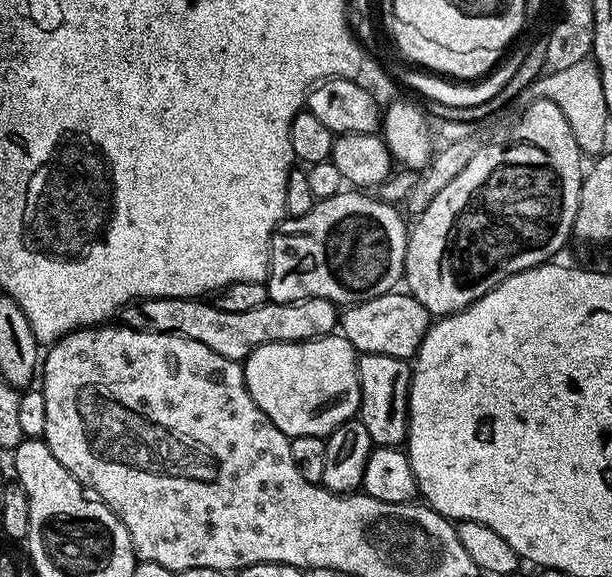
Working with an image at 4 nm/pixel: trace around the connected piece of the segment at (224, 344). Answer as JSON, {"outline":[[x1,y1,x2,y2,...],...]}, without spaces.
{"outline":[[155,298,134,302,124,309,124,327,143,330,144,332,173,332,177,336,186,336,195,342,203,342,203,346,211,346,215,354,223,354,223,358,231,358,244,362,259,346,268,344,290,344,304,340,317,340,321,336,334,335,339,324,338,305,327,298,303,298,295,302,272,302,258,306,256,310,247,310,244,314,227,314,227,310,219,310,211,302,201,298]]}

